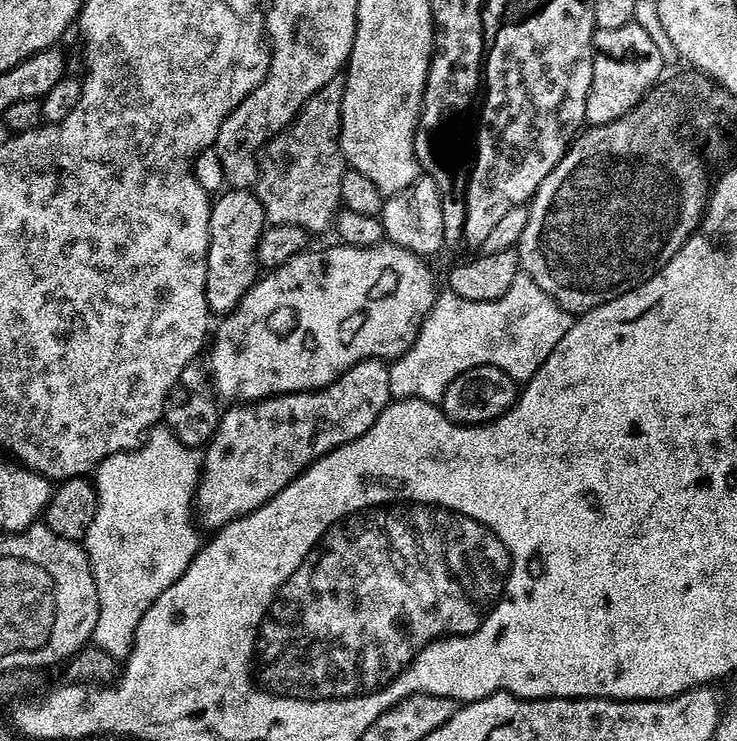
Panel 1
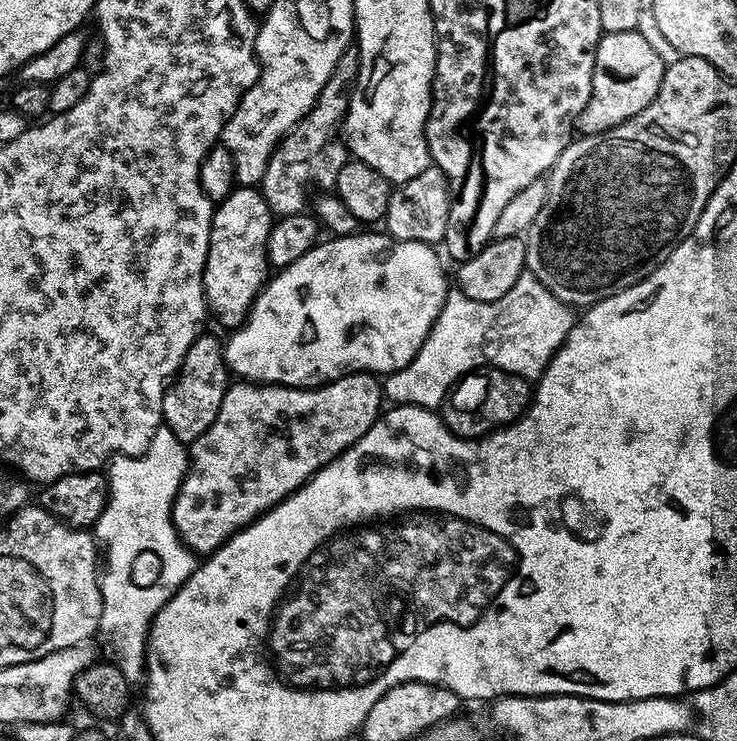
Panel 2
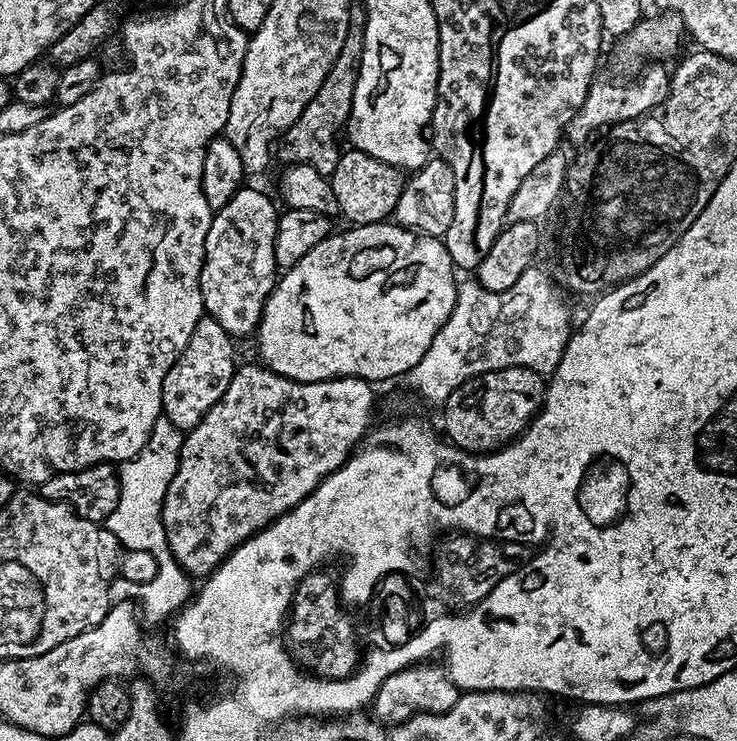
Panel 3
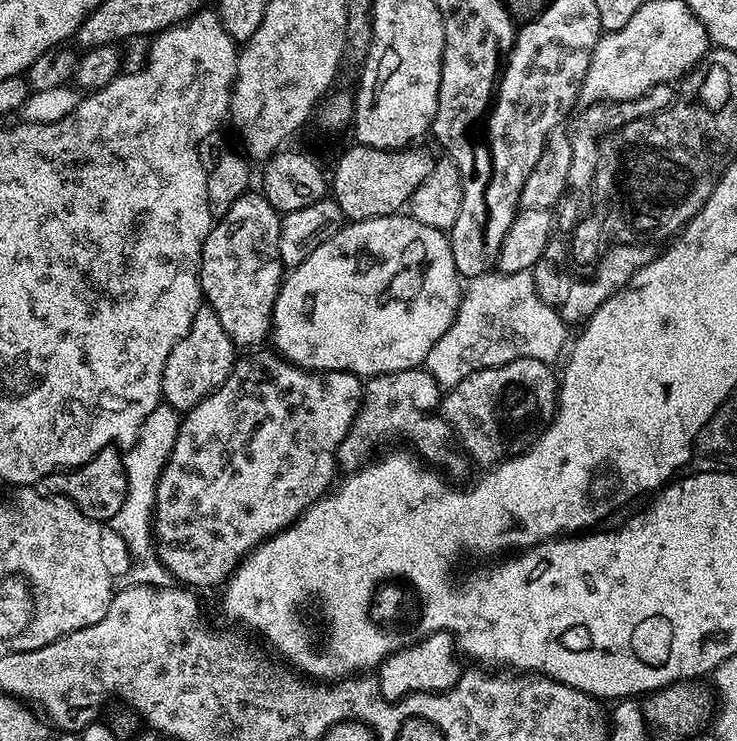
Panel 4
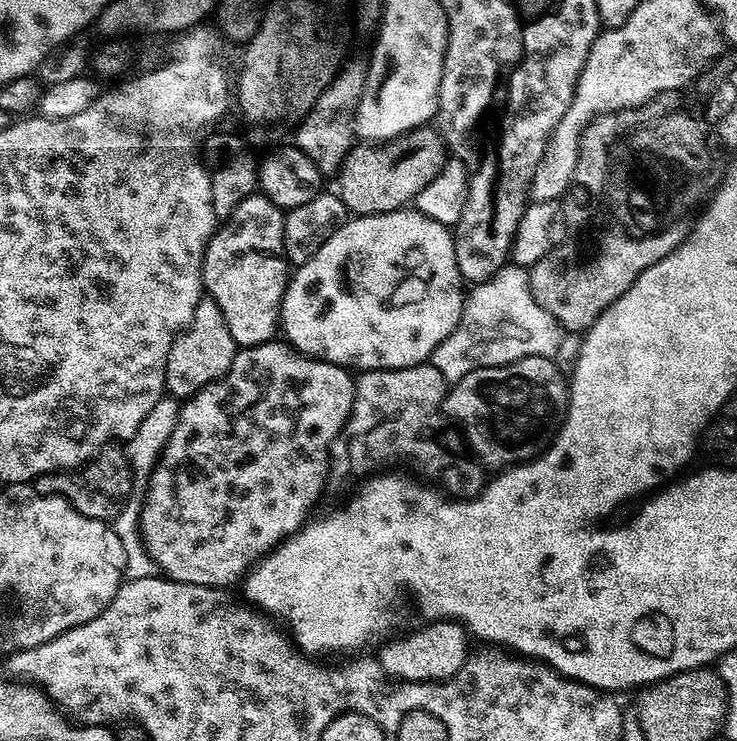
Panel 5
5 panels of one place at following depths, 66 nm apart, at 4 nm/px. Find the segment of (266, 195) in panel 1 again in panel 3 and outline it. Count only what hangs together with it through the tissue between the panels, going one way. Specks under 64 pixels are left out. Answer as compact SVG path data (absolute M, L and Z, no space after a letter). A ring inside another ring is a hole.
M353 2L348 11L348 29L346 42L342 42L342 50L338 50L338 58L334 58L334 66L326 74L318 94L310 98L306 110L284 133L278 144L280 156L285 165L309 164L314 166L323 176L331 177L334 166L338 166L338 158L342 151L342 133L352 116L354 90L358 86L358 74L362 66L362 50L364 49L364 31L366 30L366 10L363 3Z

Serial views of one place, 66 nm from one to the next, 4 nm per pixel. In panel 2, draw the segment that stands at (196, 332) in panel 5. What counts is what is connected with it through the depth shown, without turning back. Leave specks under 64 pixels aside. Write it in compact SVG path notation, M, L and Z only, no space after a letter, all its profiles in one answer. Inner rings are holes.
M201 334L186 350L186 358L180 363L180 371L171 381L170 387L162 398L163 423L186 446L194 441L218 418L222 398L230 383L228 363L224 360L224 345L221 337Z

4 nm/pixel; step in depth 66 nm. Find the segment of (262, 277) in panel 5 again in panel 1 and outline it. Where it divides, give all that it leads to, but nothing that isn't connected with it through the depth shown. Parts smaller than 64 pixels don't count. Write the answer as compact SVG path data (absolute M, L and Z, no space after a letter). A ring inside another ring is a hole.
M234 188L225 190L211 201L212 213L208 223L208 261L206 262L206 302L209 313L227 314L233 312L242 298L252 288L258 279L258 265L256 251L260 235L264 233L266 221L262 202L256 197L255 191L247 188Z

